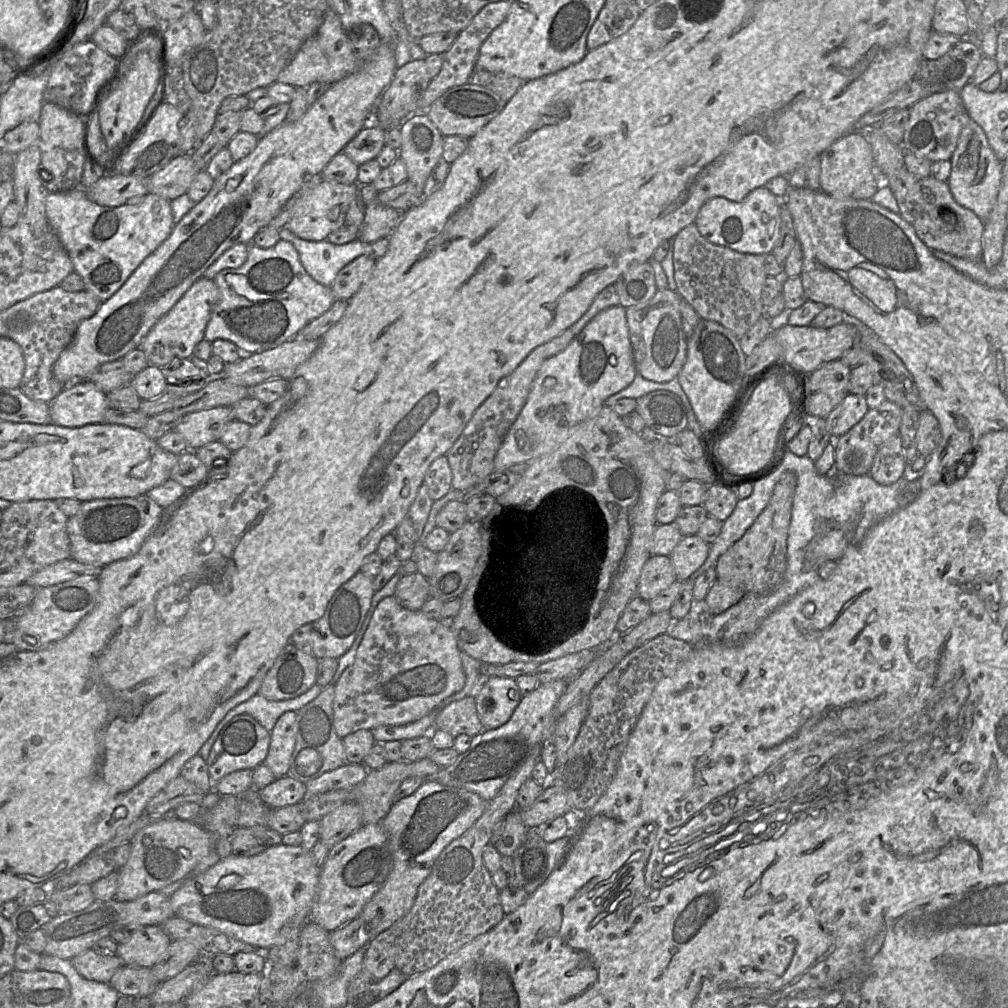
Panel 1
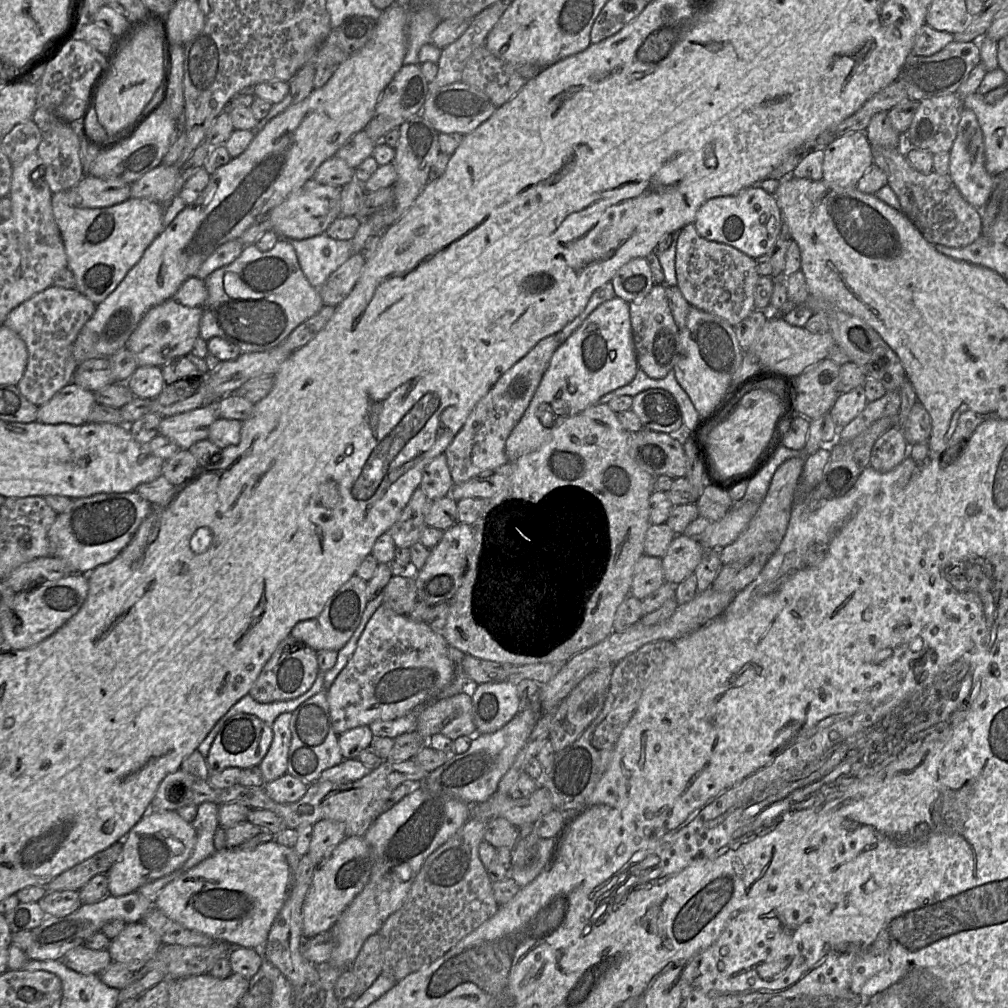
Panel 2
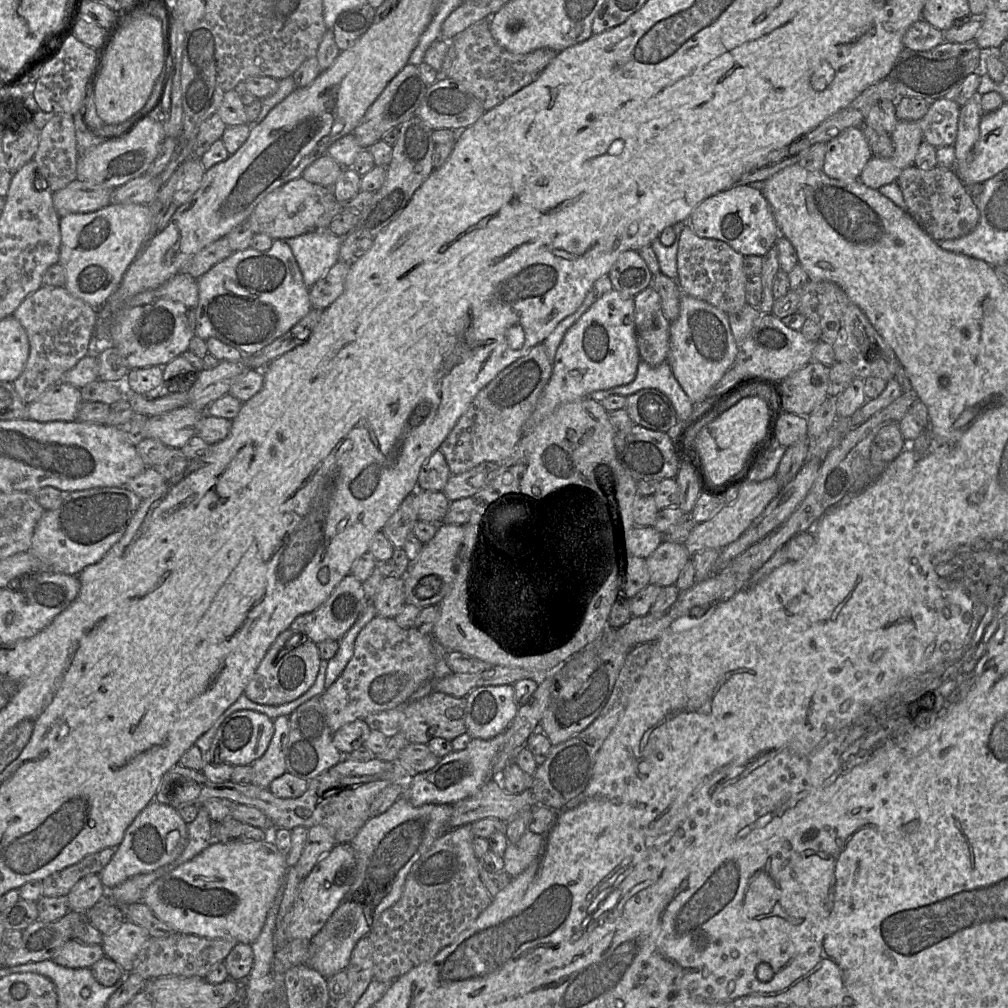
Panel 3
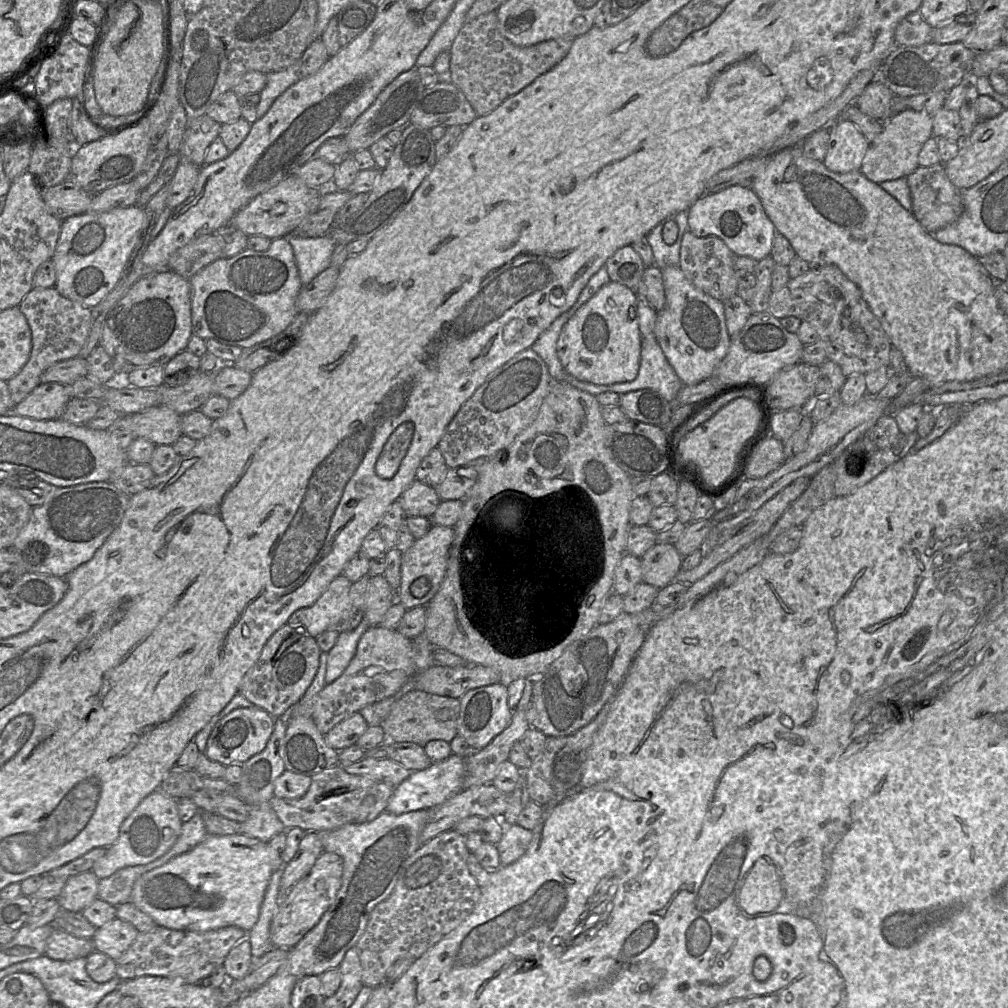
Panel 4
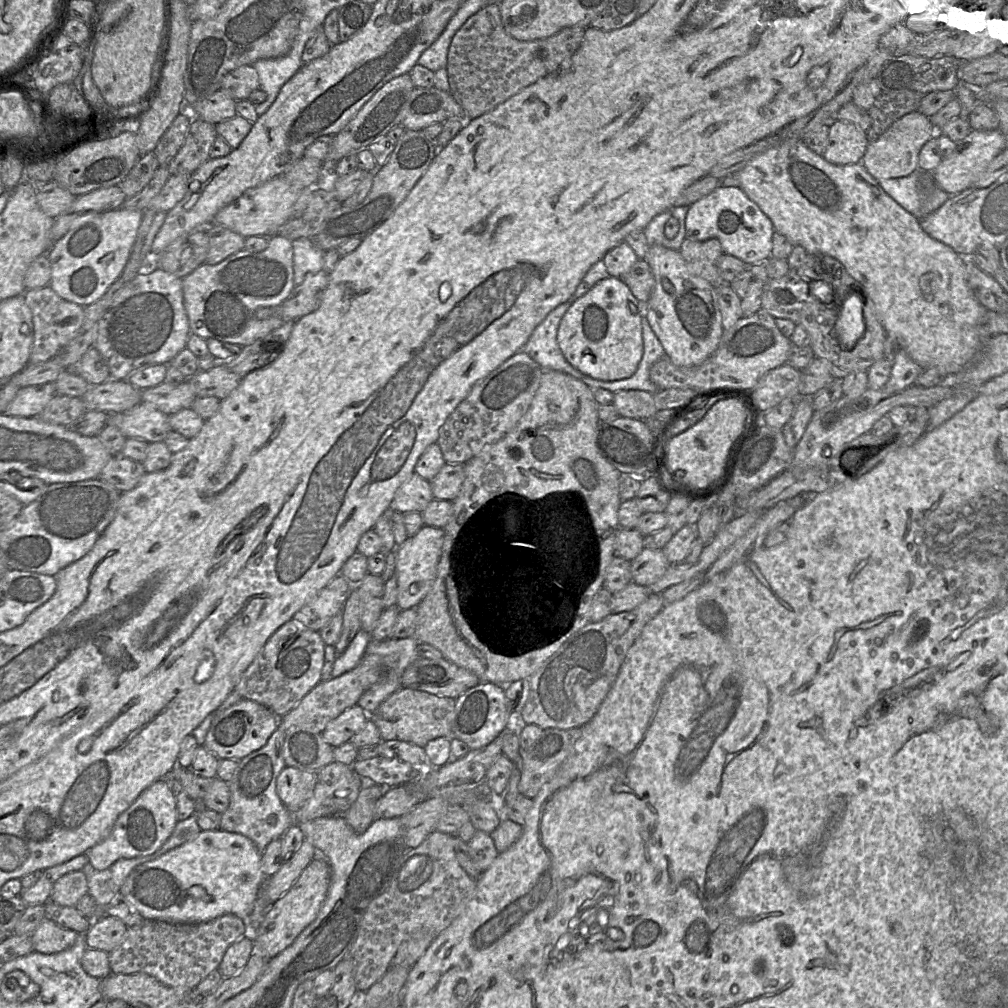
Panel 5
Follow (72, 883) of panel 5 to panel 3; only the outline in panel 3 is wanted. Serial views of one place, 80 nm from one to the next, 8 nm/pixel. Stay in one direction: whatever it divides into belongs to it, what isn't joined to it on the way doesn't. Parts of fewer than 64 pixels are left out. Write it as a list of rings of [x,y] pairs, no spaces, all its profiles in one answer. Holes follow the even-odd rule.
[[[98,874],[81,878],[67,894],[70,911],[84,913],[106,895],[106,889]]]

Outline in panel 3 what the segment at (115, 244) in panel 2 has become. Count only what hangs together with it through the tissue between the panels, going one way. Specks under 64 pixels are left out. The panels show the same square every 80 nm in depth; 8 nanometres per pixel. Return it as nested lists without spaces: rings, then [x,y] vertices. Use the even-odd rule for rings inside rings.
[[[110,204],[89,213],[60,218],[59,264],[66,273],[64,288],[95,309],[104,305],[126,270],[153,238],[153,216],[145,204]]]

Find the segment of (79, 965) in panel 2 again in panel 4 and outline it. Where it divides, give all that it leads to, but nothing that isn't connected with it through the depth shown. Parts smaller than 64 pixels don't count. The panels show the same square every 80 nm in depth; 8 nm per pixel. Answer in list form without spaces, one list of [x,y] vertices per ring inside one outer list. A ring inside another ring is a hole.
[[[56,926],[47,940],[45,955],[53,960],[69,961],[86,958],[93,951],[92,939],[78,938]]]

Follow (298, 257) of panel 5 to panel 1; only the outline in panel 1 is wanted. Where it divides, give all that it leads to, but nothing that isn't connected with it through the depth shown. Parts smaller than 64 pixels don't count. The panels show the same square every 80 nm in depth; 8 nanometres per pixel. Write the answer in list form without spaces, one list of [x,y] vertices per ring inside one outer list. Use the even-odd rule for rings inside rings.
[[[287,227],[280,229],[280,239],[294,245],[306,272],[318,283],[331,286],[338,272],[357,257],[370,254],[371,244],[359,237],[337,245],[327,239],[307,241],[294,235]]]

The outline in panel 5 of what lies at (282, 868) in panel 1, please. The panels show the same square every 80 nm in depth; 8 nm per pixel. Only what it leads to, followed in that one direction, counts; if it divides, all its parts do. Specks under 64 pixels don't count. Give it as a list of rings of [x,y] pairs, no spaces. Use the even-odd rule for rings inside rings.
[[[202,830],[193,840],[135,867],[120,889],[120,898],[134,907],[145,920],[198,924],[233,914],[249,921],[266,880],[261,869],[261,857],[262,852],[244,835],[223,830]]]

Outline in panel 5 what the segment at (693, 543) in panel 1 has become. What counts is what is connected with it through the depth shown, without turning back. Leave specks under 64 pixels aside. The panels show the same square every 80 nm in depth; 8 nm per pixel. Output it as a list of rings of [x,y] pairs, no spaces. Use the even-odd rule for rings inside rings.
[[[644,548],[631,561],[632,582],[648,587],[664,574],[669,565],[661,549]]]

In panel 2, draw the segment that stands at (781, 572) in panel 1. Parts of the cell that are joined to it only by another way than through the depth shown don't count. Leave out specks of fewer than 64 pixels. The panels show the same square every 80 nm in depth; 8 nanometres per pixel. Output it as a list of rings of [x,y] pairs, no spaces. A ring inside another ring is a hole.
[[[794,457],[782,463],[774,473],[767,495],[747,528],[735,542],[718,551],[722,565],[765,555],[770,558],[780,546],[789,525],[791,510],[797,498],[797,488],[805,458]]]

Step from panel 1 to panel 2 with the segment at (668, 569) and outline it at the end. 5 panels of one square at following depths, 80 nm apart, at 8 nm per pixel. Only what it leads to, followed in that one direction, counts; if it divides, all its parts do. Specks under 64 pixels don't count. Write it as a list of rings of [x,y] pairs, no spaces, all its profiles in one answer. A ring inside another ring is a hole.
[[[642,555],[634,566],[630,594],[642,601],[664,582],[662,558]]]

